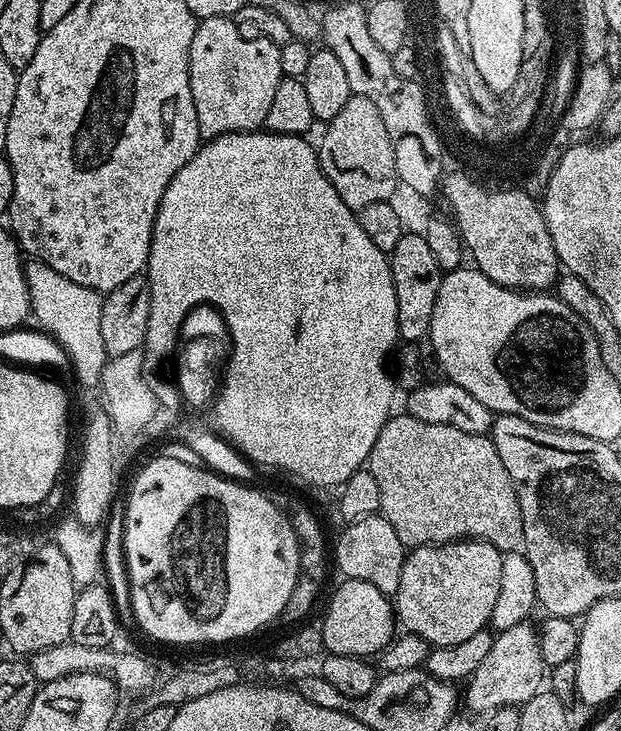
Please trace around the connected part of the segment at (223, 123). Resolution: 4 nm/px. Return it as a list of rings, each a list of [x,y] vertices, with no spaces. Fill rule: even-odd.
[[[215,16],[200,20],[194,30],[194,42],[190,42],[188,55],[188,77],[190,94],[194,98],[194,110],[198,114],[201,137],[211,138],[224,132],[255,132],[264,128],[264,119],[270,111],[278,82],[284,79],[280,61],[281,45],[269,40],[258,40],[243,36],[235,19]]]

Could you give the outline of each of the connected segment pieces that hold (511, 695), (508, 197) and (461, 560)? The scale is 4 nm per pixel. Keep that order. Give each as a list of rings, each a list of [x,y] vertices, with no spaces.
[[[525,622],[518,626],[510,626],[510,630],[505,632],[495,633],[493,646],[487,651],[486,658],[476,672],[468,677],[466,680],[468,689],[463,689],[462,692],[463,703],[465,705],[468,703],[470,711],[487,714],[499,708],[519,708],[520,705],[530,702],[530,698],[534,698],[545,687],[546,665],[540,649],[540,638],[537,629],[533,625],[531,628],[530,625],[531,623]]]
[[[449,171],[442,180],[442,196],[452,211],[456,231],[470,253],[471,263],[498,286],[521,292],[544,292],[562,272],[541,205],[519,187],[483,188],[464,172]]]
[[[454,540],[450,544],[427,544],[411,549],[402,566],[402,582],[394,597],[394,611],[404,632],[418,634],[433,649],[456,646],[489,627],[494,614],[494,601],[502,586],[504,553],[485,540]]]

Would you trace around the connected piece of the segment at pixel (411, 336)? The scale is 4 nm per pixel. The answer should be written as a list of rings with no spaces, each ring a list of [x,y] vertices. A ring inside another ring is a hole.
[[[405,231],[402,238],[398,238],[398,246],[390,253],[392,277],[394,278],[394,294],[398,298],[398,334],[404,342],[420,342],[427,337],[430,330],[430,314],[434,314],[434,301],[438,299],[438,286],[442,270],[438,262],[434,262],[434,254],[426,243],[426,238],[419,231]]]

